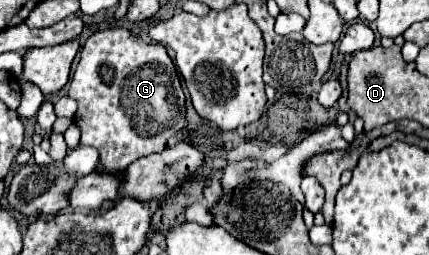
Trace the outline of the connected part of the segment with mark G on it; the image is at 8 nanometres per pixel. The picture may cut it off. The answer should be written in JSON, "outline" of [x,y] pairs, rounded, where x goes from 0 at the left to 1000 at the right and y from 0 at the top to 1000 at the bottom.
{"outline":[[[294,110],[219,125],[200,157],[172,306],[163,322],[159,376],[182,400],[172,486],[182,478],[191,518],[186,573],[224,580],[233,596],[233,635],[261,682],[284,675],[331,612],[373,596],[373,580],[382,580],[392,549],[429,502],[429,353],[401,227],[378,173],[340,173],[326,149],[312,149]]]}

